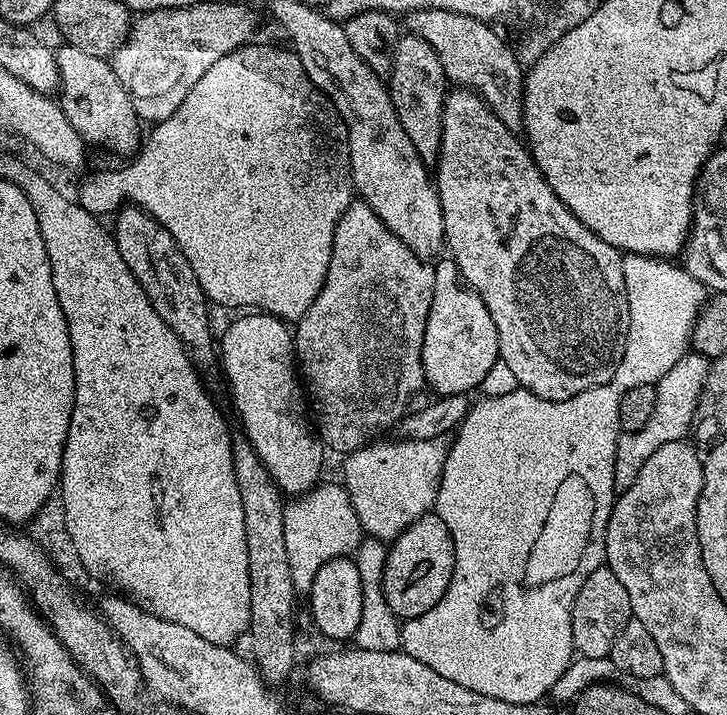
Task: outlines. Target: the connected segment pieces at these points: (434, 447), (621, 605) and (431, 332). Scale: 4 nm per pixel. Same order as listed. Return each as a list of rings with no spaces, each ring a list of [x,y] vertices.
[[[393,438],[393,440],[384,440],[381,444],[377,442],[369,442],[362,448],[357,448],[355,452],[347,453],[343,457],[344,460],[344,477],[342,477],[342,483],[344,488],[348,492],[350,502],[354,506],[354,514],[358,516],[358,522],[361,529],[365,533],[368,532],[376,540],[385,540],[385,542],[391,542],[397,540],[402,534],[402,530],[406,530],[406,526],[410,526],[410,522],[417,520],[419,516],[423,516],[426,512],[433,511],[436,503],[436,494],[438,492],[438,486],[440,485],[440,475],[442,474],[442,466],[444,465],[444,457],[446,455],[446,444],[443,439],[438,440],[402,440],[399,438]]]
[[[606,564],[600,565],[598,570],[586,578],[572,607],[573,649],[590,660],[607,659],[615,638],[632,617],[630,598],[627,597],[622,582],[618,581]]]
[[[450,258],[444,260],[437,259],[434,264],[434,302],[430,302],[430,314],[426,318],[426,334],[422,342],[422,370],[424,371],[424,384],[433,388],[436,396],[462,396],[472,394],[479,384],[483,385],[486,381],[486,374],[494,362],[500,359],[500,351],[498,350],[498,330],[494,330],[494,318],[490,318],[490,310],[486,310],[486,304],[482,302],[482,298],[478,298],[478,294],[472,288],[464,283],[460,277],[458,266]]]

